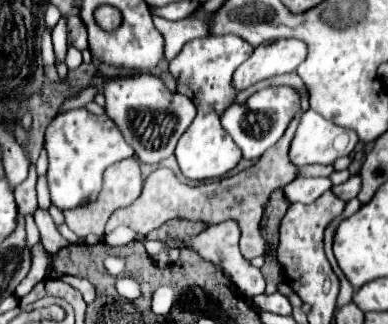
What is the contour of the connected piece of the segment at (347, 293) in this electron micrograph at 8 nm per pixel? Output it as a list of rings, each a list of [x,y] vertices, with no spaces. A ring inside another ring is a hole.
[[[337,272],[337,276],[339,276],[339,280],[341,280],[341,292],[339,292],[339,298],[337,298],[337,306],[341,308],[341,306],[345,306],[345,304],[349,304],[351,302],[351,298],[353,298],[353,286],[351,286],[351,282],[341,274],[341,272]]]

